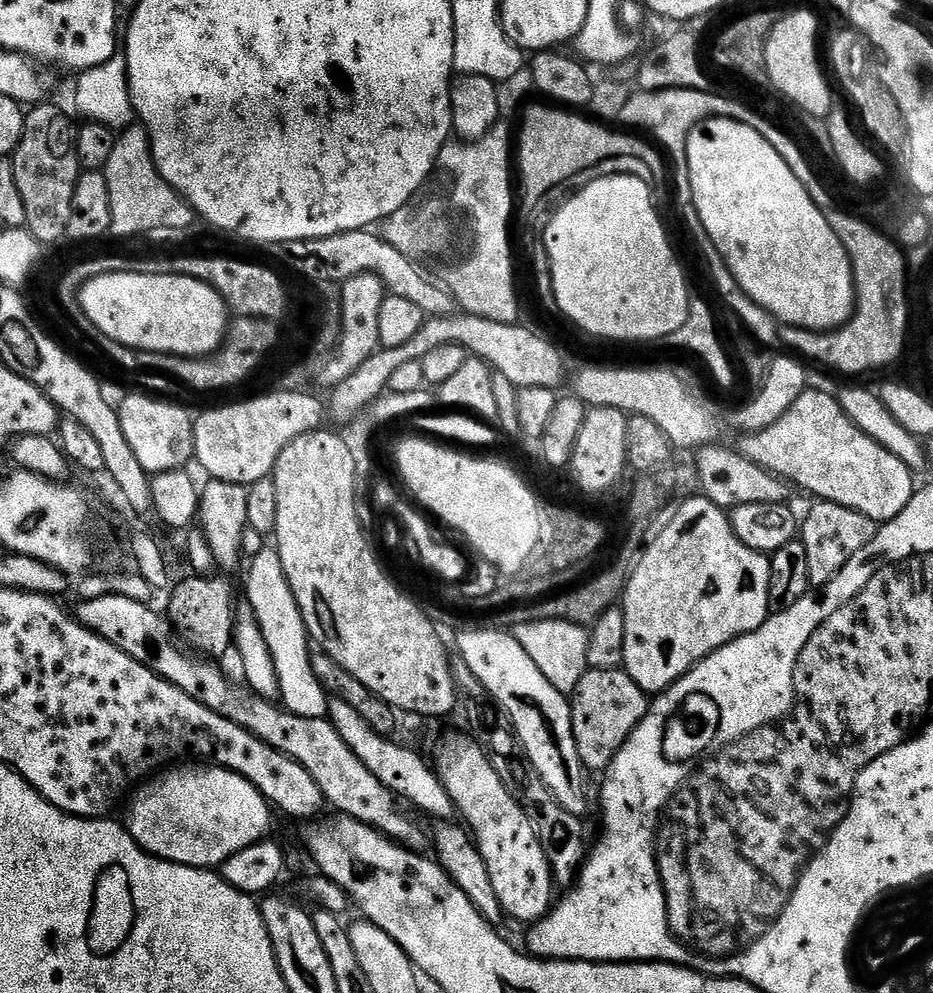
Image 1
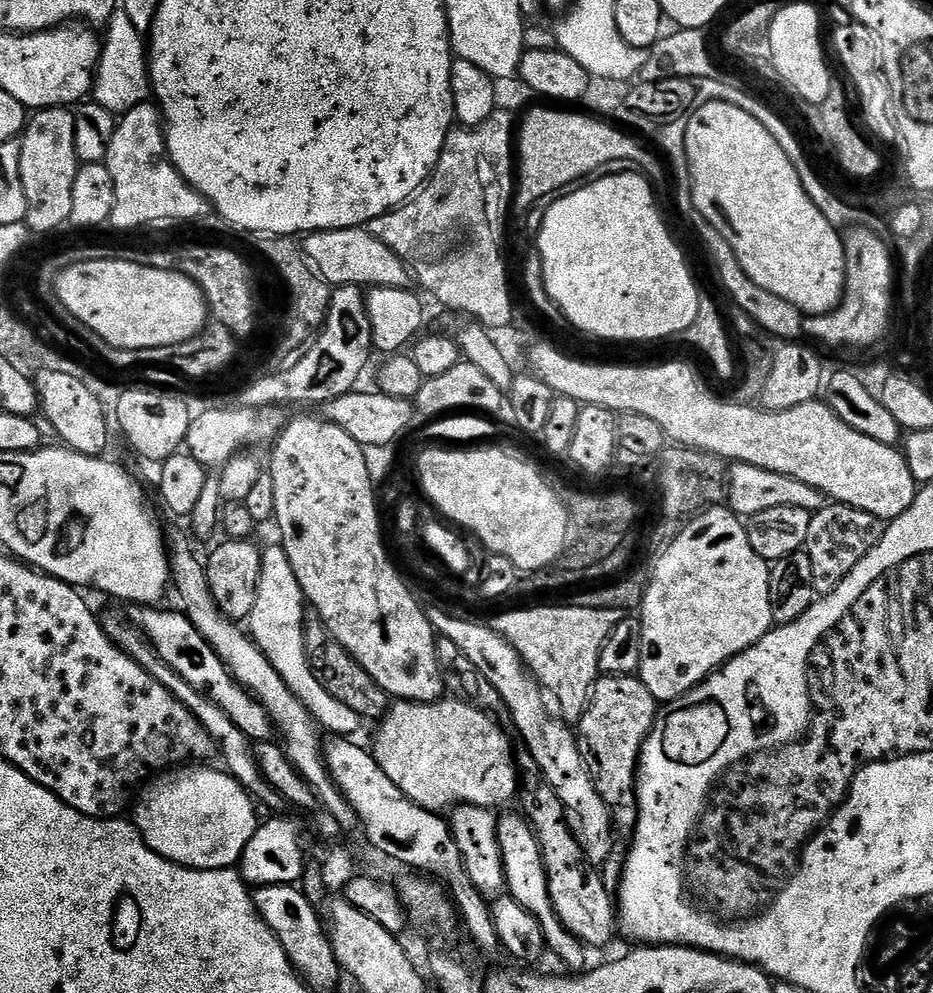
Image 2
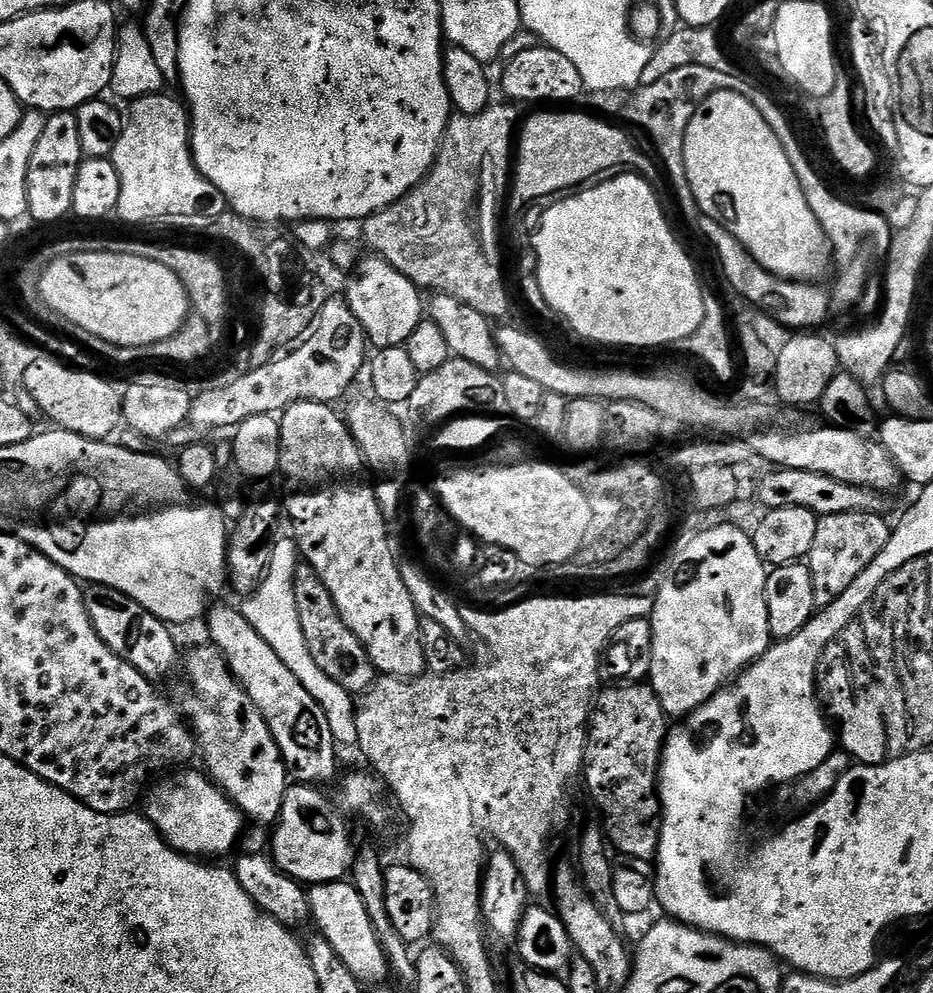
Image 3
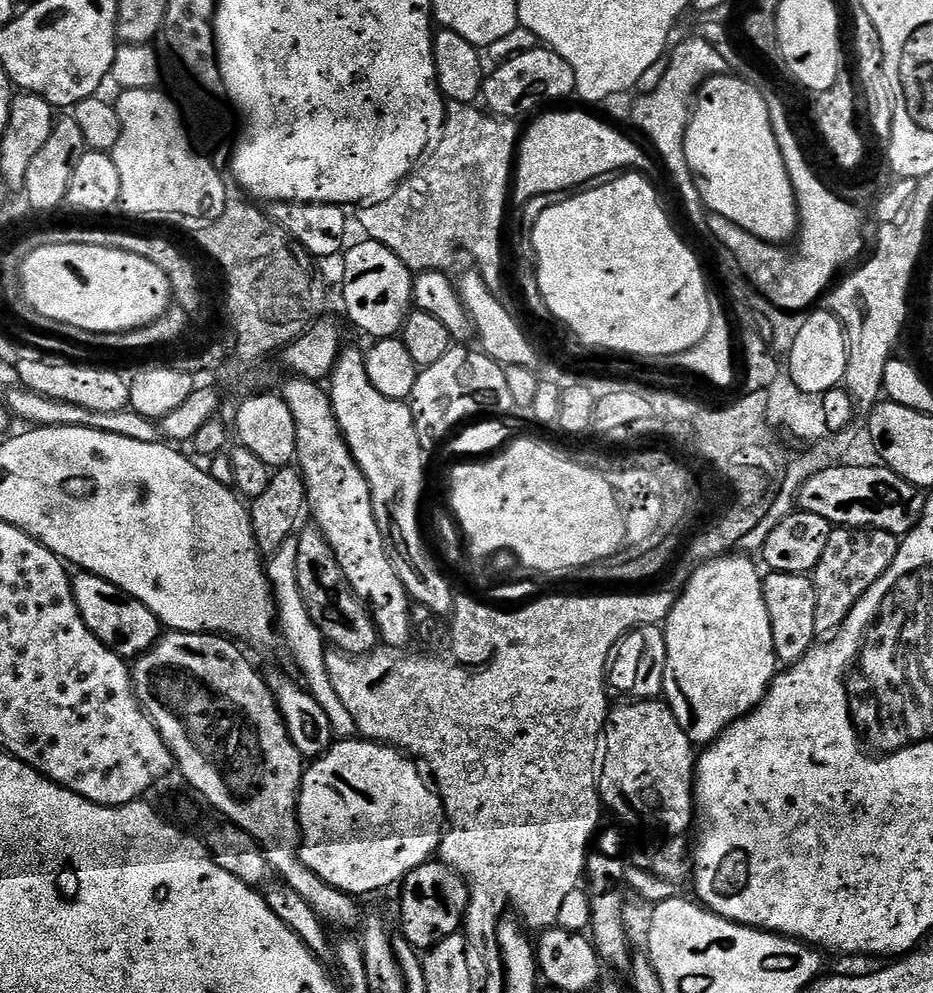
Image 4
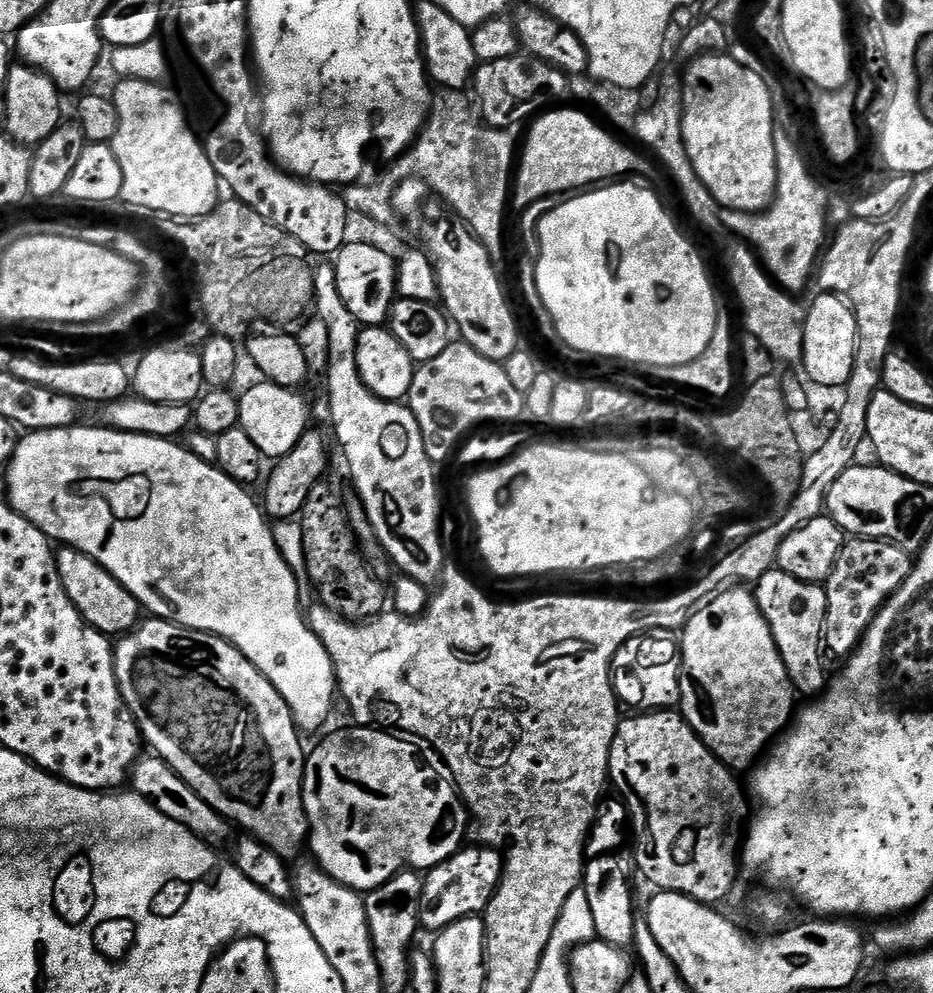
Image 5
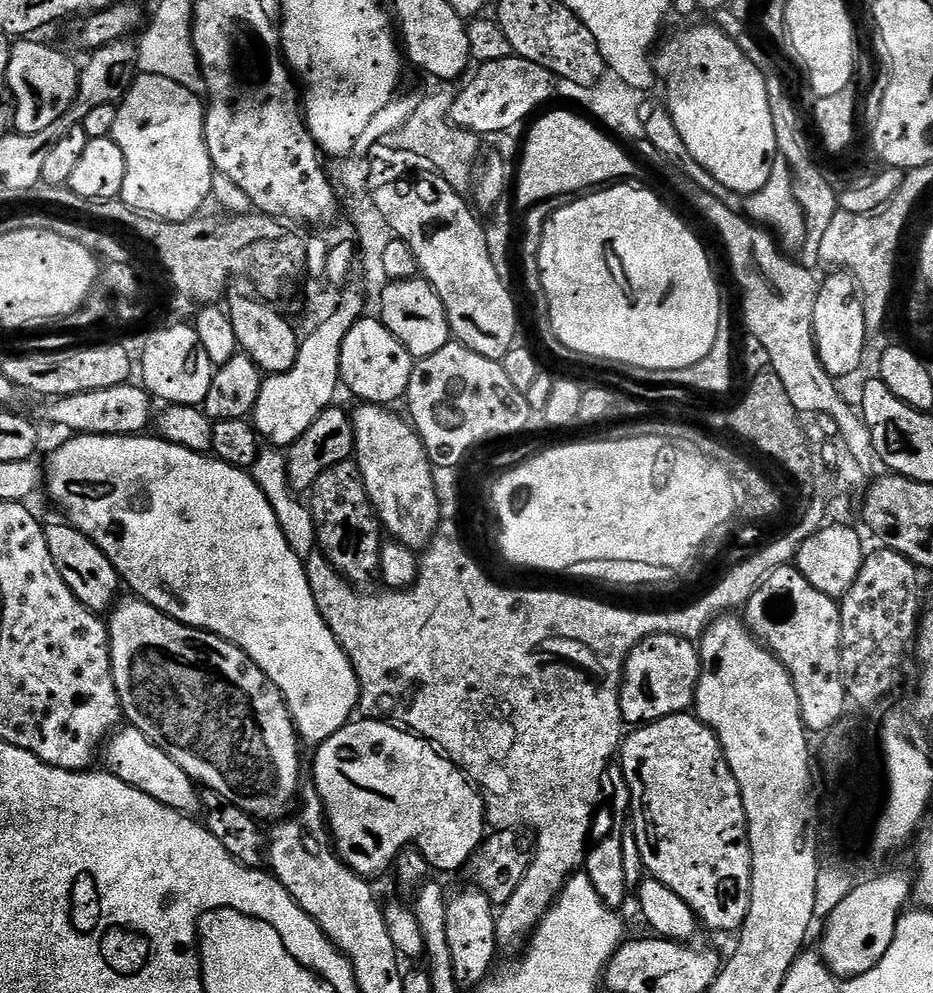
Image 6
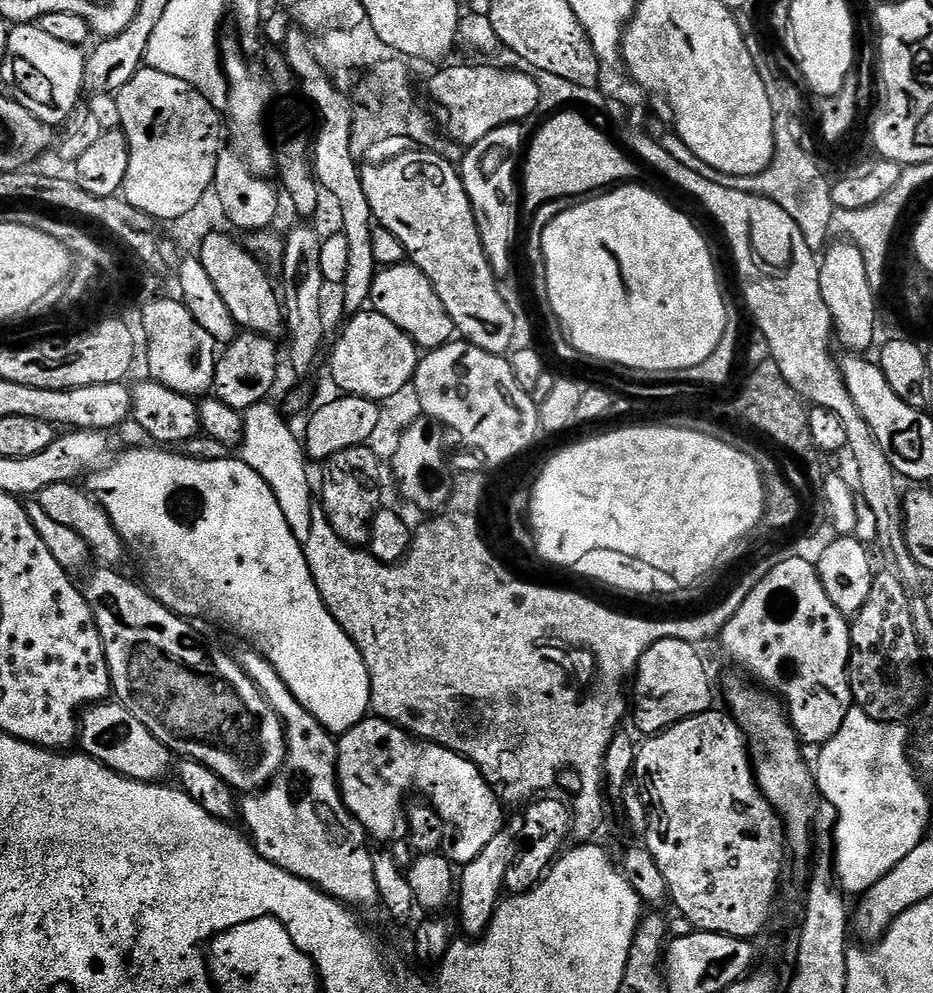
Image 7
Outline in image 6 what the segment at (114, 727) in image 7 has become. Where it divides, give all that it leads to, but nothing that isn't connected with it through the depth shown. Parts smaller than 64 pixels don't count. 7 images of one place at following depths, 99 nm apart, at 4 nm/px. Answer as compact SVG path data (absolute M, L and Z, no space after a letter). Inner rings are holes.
M121 727L107 737L102 748L102 764L113 776L126 782L134 790L142 790L142 794L162 802L162 806L170 810L178 810L183 816L190 817L195 817L201 811L202 792L196 781L188 777L186 770L182 770L182 766L178 766L178 762L174 762L174 758L170 758L166 750L150 742L146 734L134 727Z

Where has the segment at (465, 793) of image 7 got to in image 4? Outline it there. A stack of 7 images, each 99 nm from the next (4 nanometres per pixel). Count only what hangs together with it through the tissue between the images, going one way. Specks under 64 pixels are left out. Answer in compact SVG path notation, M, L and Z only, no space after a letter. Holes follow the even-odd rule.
M363 738L337 739L324 755L313 759L304 769L304 777L300 783L300 798L296 801L296 813L300 819L300 857L304 862L304 867L314 874L318 874L318 878L322 878L324 883L330 885L331 888L339 888L340 891L346 892L350 896L363 898L367 892L376 892L379 888L390 887L391 884L399 885L409 872L418 866L429 863L439 853L440 844L444 841L446 817L444 802L440 799L439 791L429 781L429 785L424 781L419 767L421 768L421 765L401 749Z

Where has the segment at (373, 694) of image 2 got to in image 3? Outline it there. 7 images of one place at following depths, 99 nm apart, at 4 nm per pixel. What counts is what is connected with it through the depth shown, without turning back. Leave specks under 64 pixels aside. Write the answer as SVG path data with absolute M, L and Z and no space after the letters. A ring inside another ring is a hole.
M301 563L294 574L294 603L298 605L298 622L302 622L302 634L306 637L306 646L310 646L310 654L314 662L318 662L326 678L338 682L342 690L353 694L363 694L376 683L378 673L370 662L370 654L358 642L358 638L342 622L338 614L338 606L334 606L334 598L330 598L330 590L322 586L318 574L309 564Z

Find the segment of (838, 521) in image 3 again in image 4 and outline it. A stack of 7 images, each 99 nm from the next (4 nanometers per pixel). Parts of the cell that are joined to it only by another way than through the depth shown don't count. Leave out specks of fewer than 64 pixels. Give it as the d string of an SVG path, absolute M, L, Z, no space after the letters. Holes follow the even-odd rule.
M833 527L830 542L818 558L818 566L810 574L816 591L814 630L817 639L825 640L840 627L850 610L866 594L876 579L892 565L900 549L901 537L881 528L841 528Z

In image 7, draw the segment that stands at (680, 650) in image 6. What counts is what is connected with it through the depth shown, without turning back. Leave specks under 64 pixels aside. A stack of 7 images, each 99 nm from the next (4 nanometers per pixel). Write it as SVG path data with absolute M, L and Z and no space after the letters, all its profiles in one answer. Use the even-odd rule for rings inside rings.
M674 638L654 642L635 661L636 685L632 688L632 720L643 734L664 731L679 720L709 711L712 704L712 684L704 669L701 649Z

